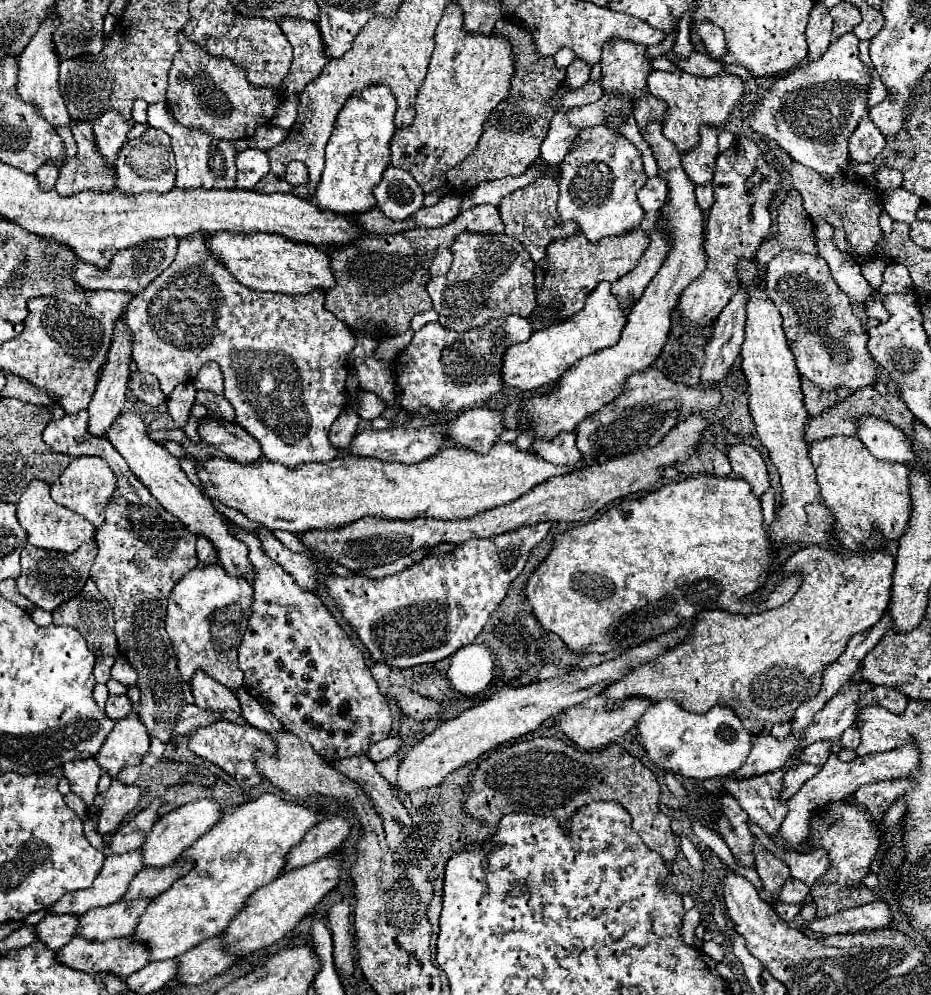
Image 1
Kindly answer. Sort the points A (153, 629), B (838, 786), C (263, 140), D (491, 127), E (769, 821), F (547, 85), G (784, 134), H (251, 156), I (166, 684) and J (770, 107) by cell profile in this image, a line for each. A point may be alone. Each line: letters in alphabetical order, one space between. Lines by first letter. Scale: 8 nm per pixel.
A I
B
C
D F
E
G J
H

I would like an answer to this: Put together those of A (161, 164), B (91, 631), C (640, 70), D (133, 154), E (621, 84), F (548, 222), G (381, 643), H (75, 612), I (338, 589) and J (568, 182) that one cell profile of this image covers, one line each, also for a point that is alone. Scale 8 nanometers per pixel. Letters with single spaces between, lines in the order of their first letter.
A D
B H
C E
F
G I
J

